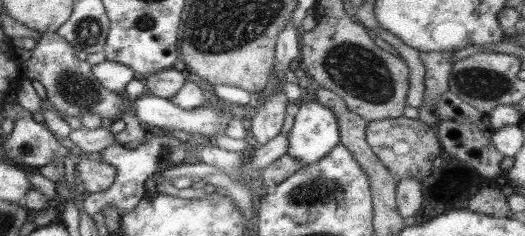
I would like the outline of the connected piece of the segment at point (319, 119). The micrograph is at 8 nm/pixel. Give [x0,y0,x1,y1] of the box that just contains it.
[288,101,340,165]

